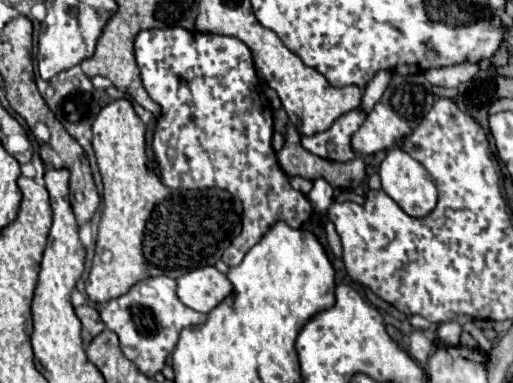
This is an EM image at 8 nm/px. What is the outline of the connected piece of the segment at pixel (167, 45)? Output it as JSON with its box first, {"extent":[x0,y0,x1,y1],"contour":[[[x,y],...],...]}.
{"extent":[134,26,312,266],"contour":[[[176,26],[166,30],[142,30],[136,36],[134,52],[144,88],[162,108],[152,142],[162,182],[170,188],[184,190],[222,188],[228,190],[234,198],[242,200],[242,232],[232,240],[228,250],[222,254],[222,260],[228,266],[238,266],[246,252],[258,244],[258,240],[262,240],[262,236],[278,220],[290,224],[290,228],[300,228],[310,218],[312,204],[304,194],[290,186],[288,176],[276,160],[276,152],[272,148],[272,108],[266,108],[266,96],[260,94],[260,82],[248,46],[234,36],[202,34]]]}

